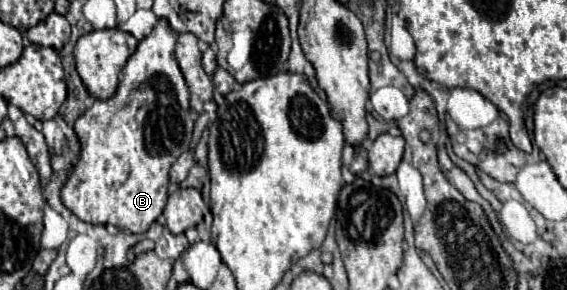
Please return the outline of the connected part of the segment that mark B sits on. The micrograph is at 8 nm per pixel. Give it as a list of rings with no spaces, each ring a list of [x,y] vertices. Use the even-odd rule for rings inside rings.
[[[157,19],[151,33],[137,45],[135,53],[123,67],[123,77],[115,95],[105,101],[93,101],[93,105],[75,121],[75,133],[81,149],[65,185],[61,187],[61,201],[81,221],[91,225],[113,225],[129,233],[143,233],[163,213],[171,163],[189,147],[193,131],[189,89],[175,61],[175,41],[177,33],[171,31],[167,19]]]

